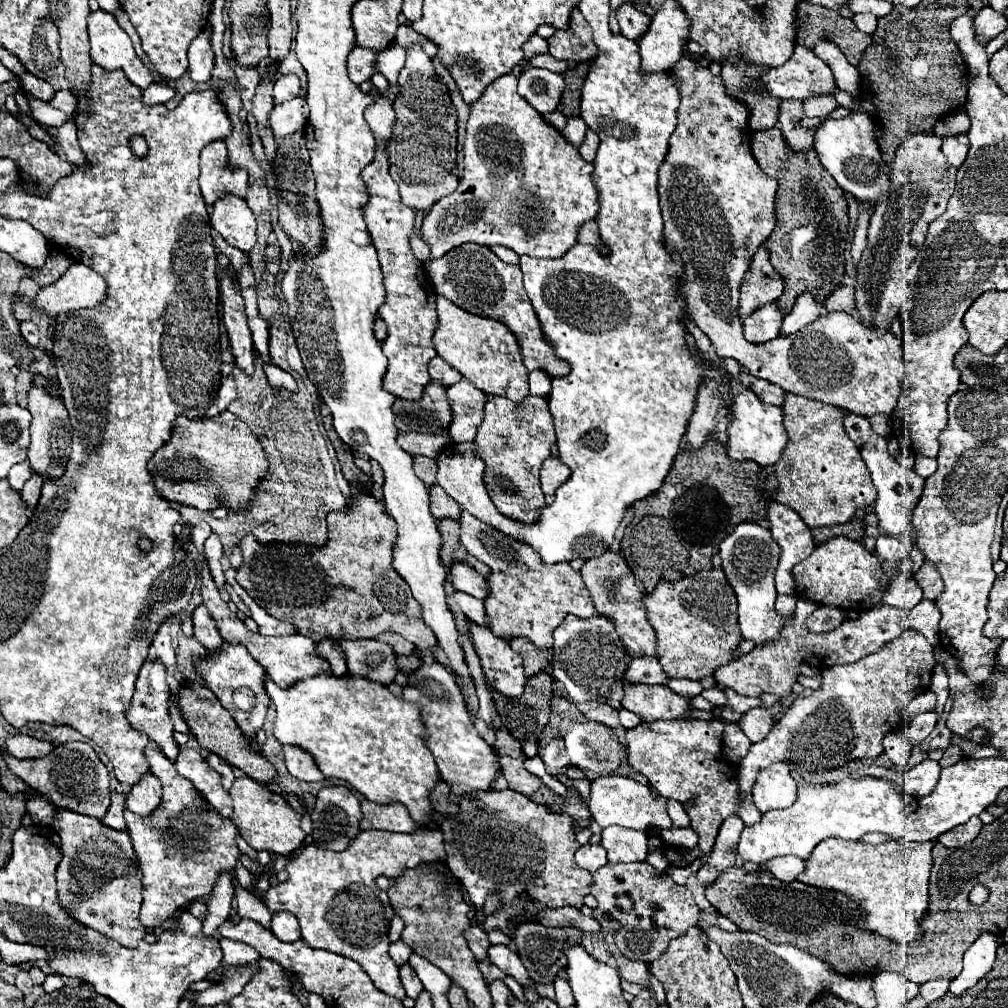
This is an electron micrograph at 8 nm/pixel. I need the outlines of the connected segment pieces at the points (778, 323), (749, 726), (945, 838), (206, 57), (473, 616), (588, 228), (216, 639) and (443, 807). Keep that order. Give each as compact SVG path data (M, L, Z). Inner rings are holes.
M776 301L766 303L764 307L758 307L752 315L748 315L742 323L744 337L752 343L766 343L780 335L784 311Z
M776 703L776 705L768 707L768 709L766 707L756 707L750 713L744 713L742 719L740 719L742 729L744 729L744 735L752 743L764 739L770 733L770 729L774 725L774 717L780 713L780 709L782 709L782 705Z
M972 817L968 823L954 827L952 831L946 831L944 835L940 835L940 843L946 847L964 847L966 843L972 843L976 839L976 835L982 829L982 821L978 817Z
M200 33L188 47L190 77L196 83L206 83L210 79L210 71L214 67L214 53L212 53L208 35L210 33Z
M454 591L454 601L460 605L462 613L468 617L468 621L488 627L488 617L484 615L484 603L480 599L474 599L472 595L466 595L462 591Z
M588 221L580 227L580 233L578 233L578 241L580 243L586 243L586 245L594 245L602 255L608 253L608 249L602 245L602 239L600 239L600 233L598 233L598 227L594 221Z
M198 605L192 613L194 619L194 637L208 649L208 651L216 651L220 647L222 637L216 629L216 623L210 619L212 615L208 613L208 609L204 605Z
M440 781L434 787L434 791L432 791L432 805L442 815L456 815L458 813L458 805L450 805L448 795L450 795L450 785L446 785L444 781Z

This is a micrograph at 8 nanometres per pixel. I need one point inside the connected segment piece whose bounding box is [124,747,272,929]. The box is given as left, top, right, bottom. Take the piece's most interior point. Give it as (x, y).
(184, 846)

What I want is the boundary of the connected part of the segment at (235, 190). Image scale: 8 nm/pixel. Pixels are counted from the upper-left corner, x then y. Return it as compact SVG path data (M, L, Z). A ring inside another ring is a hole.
M212 143L200 155L200 189L206 205L214 205L224 195L246 199L248 169L232 167L226 145Z

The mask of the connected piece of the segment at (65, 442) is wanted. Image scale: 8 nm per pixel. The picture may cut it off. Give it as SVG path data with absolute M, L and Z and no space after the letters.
M36 377L30 393L28 393L28 411L32 413L32 425L30 425L30 447L28 447L28 461L30 469L36 475L42 475L44 479L60 479L64 475L64 467L70 459L70 443L72 443L72 427L68 421L68 411L58 395L46 393L46 379Z

